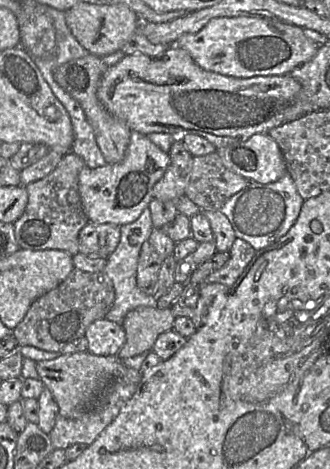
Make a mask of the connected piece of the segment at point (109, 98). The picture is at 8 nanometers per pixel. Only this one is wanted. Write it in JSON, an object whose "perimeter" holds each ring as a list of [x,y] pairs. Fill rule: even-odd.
{"perimeter":[[[170,46],[162,54],[157,56],[126,55],[118,63],[109,66],[100,80],[97,90],[97,97],[102,106],[111,115],[123,121],[131,129],[131,132],[139,132],[144,135],[148,135],[151,133],[199,135],[207,139],[209,142],[214,144],[217,149],[219,149],[239,139],[244,139],[251,135],[268,133],[271,129],[275,127],[296,120],[310,113],[311,111],[309,105],[303,105],[296,100],[296,96],[300,90],[300,83],[290,75],[271,75],[255,76],[250,78],[238,78],[204,70],[195,63],[195,61],[186,50],[178,46]]]}

